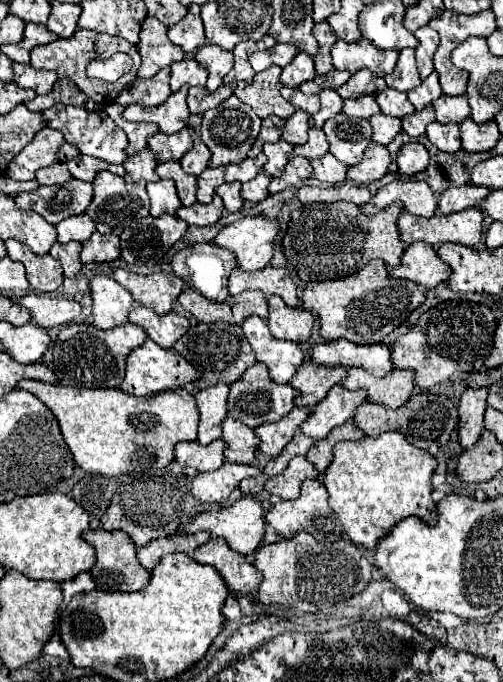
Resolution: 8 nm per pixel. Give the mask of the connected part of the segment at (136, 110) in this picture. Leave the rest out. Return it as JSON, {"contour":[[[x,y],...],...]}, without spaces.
{"contour":[[[188,87],[178,89],[162,105],[156,107],[128,105],[124,107],[122,115],[126,117],[126,121],[132,123],[154,123],[160,127],[162,133],[176,133],[182,127],[186,127],[190,117],[190,111],[186,107],[186,95],[188,95]]]}

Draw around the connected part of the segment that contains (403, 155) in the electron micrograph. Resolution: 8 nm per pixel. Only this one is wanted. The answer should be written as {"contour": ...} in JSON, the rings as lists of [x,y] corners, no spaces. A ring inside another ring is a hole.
{"contour":[[[406,143],[398,153],[396,165],[398,165],[398,173],[406,175],[406,177],[424,171],[426,165],[428,165],[426,147],[420,145],[420,143]]]}

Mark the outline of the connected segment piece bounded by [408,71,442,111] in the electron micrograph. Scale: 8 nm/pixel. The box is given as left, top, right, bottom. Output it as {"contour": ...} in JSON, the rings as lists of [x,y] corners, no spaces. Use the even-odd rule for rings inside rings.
{"contour":[[[434,71],[432,75],[428,75],[416,89],[408,91],[408,99],[410,103],[420,111],[424,109],[426,105],[430,105],[434,99],[438,99],[442,95],[442,89],[440,89],[440,83],[438,83],[438,73]]]}

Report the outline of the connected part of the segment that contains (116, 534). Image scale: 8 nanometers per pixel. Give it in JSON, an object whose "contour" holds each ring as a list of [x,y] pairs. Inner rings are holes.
{"contour":[[[88,529],[82,537],[86,543],[90,543],[96,549],[96,563],[92,567],[92,577],[96,581],[96,589],[102,589],[102,591],[140,591],[148,585],[150,573],[138,565],[136,547],[124,531]]]}

